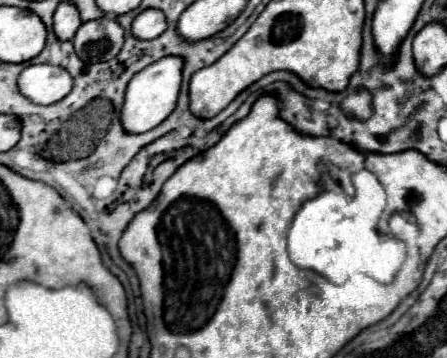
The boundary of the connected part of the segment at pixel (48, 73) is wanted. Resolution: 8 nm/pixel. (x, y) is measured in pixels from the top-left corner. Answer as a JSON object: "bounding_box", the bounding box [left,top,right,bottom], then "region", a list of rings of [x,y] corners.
{"bounding_box":[17,64,73,104],"region":[[[53,64],[27,66],[19,74],[17,84],[19,92],[35,104],[55,104],[63,100],[73,88],[71,74],[65,68]]]}

